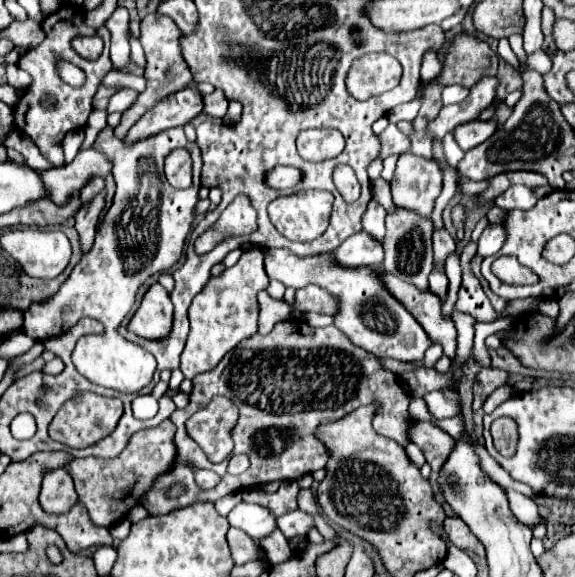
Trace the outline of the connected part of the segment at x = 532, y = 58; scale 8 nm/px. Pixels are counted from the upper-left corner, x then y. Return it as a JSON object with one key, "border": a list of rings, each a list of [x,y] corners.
{"border":[[[542,50],[534,51],[526,57],[526,65],[520,65],[520,71],[518,75],[522,77],[526,69],[532,69],[532,71],[538,71],[538,73],[548,73],[548,69],[552,67],[550,63],[550,57]]]}

